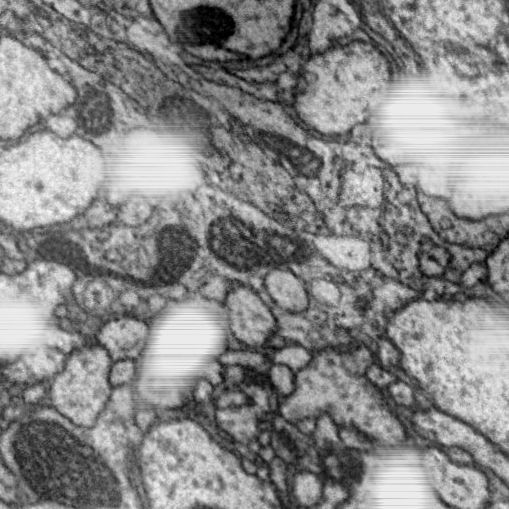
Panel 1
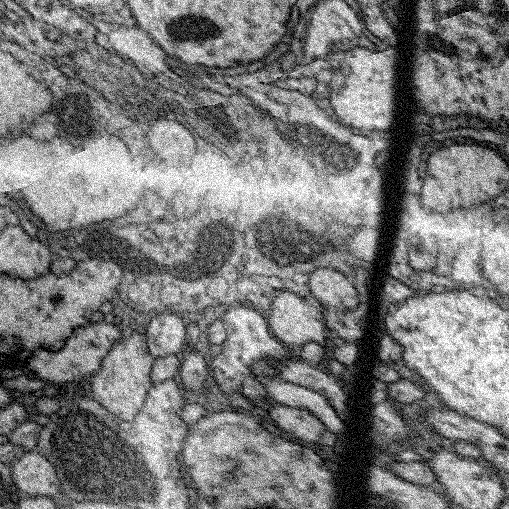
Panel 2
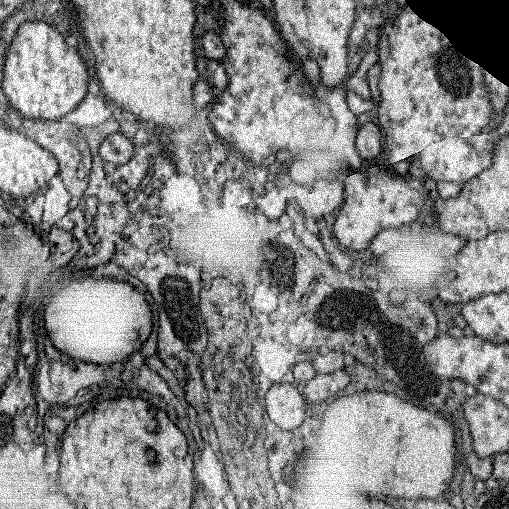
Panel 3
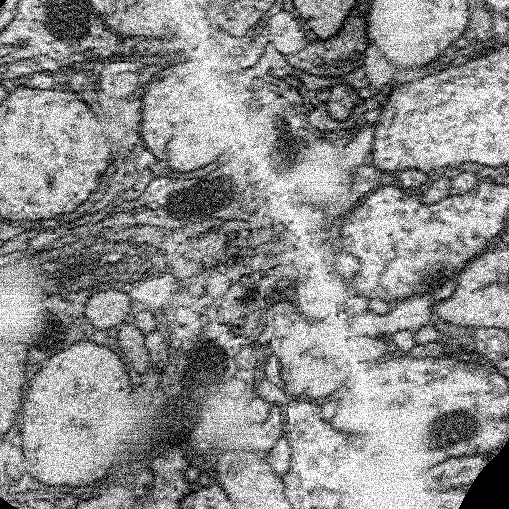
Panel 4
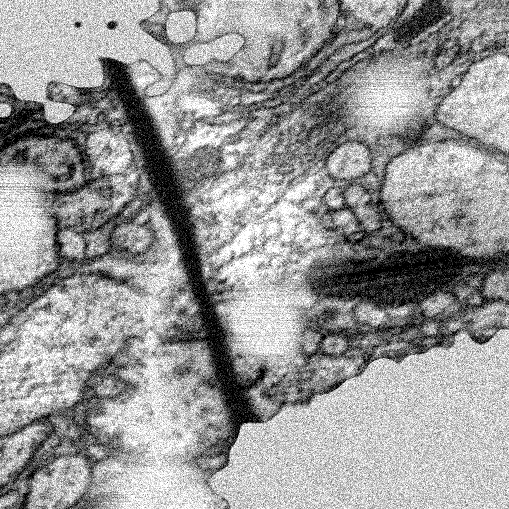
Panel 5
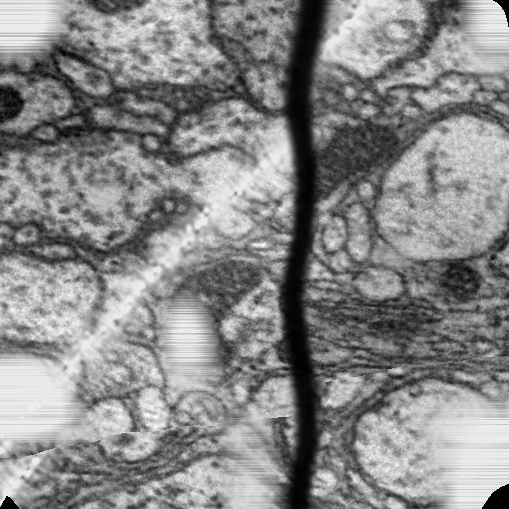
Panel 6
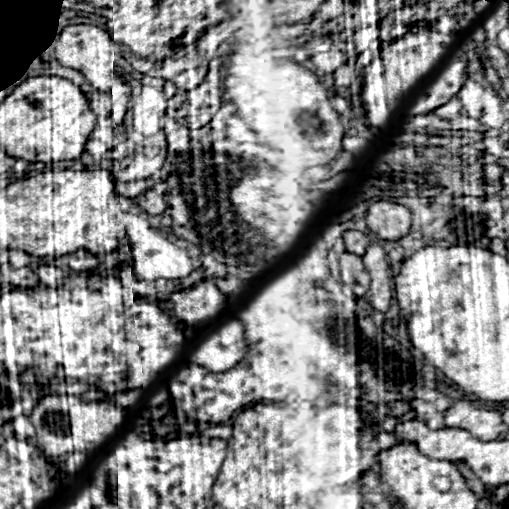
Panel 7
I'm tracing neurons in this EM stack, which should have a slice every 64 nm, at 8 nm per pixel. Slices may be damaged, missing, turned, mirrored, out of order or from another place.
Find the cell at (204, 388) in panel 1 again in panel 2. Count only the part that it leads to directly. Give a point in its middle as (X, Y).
(252, 389)

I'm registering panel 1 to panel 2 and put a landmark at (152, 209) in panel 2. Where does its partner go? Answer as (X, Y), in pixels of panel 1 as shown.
(103, 215)

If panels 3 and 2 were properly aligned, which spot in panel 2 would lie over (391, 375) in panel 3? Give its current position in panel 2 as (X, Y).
(129, 233)

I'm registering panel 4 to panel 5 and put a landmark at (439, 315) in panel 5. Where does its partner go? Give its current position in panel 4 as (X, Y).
(176, 473)

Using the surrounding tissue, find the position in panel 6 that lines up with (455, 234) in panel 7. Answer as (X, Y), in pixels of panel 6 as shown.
(448, 273)

